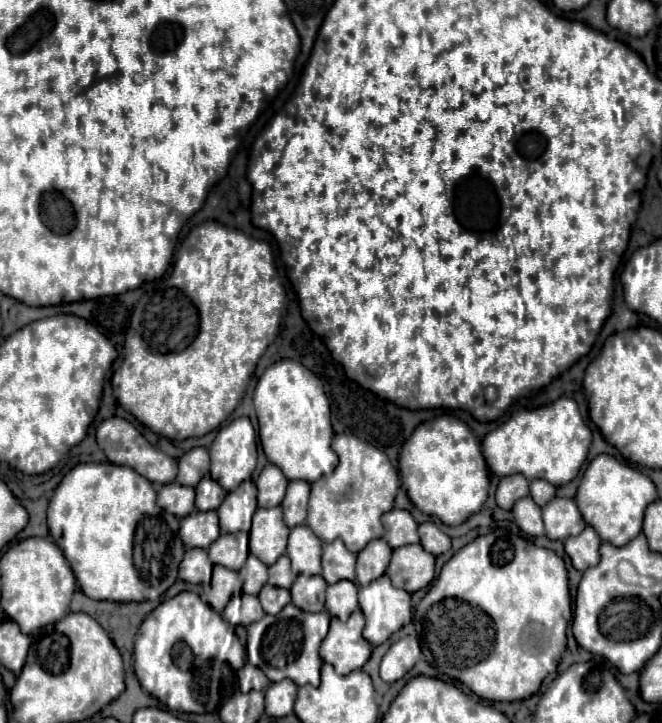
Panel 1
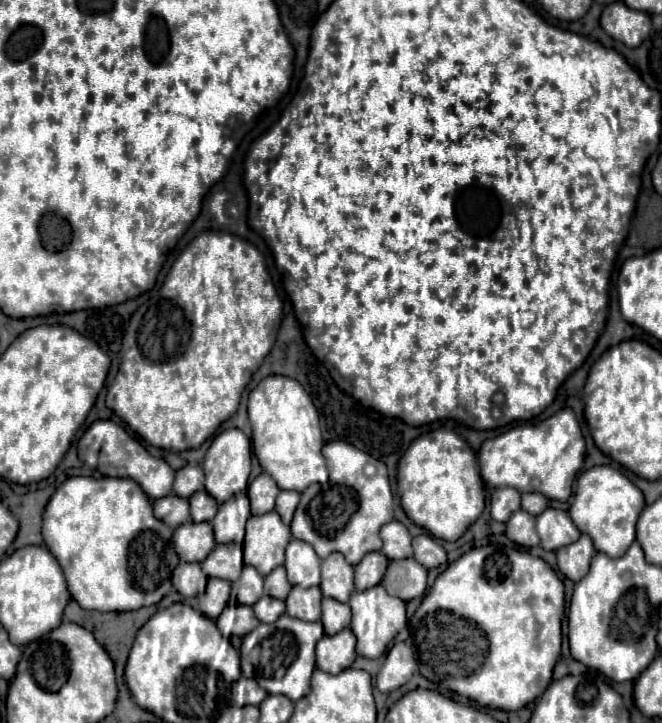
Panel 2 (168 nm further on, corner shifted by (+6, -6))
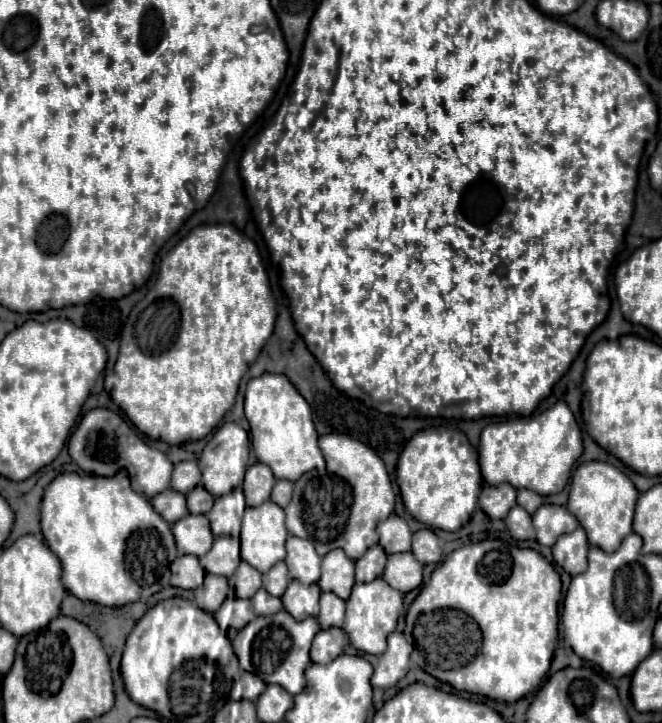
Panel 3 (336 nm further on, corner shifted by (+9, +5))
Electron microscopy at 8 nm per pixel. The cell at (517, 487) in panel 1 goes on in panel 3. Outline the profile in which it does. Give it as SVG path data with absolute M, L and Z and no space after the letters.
M500 484L500 486L484 486L480 494L480 508L490 516L490 518L506 518L506 512L514 508L516 504L516 490L510 484Z

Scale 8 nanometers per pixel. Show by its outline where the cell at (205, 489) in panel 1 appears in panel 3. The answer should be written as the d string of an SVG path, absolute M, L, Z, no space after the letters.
M198 484L194 490L190 490L186 494L186 498L188 498L188 510L198 512L198 514L206 514L214 504L214 496L210 492L206 492L206 488L202 488L202 484Z

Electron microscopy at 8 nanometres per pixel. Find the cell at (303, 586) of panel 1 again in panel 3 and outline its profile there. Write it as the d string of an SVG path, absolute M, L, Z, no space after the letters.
M292 580L282 596L284 610L294 616L294 620L304 620L306 616L318 616L318 598L320 588L318 584L302 584L298 580Z

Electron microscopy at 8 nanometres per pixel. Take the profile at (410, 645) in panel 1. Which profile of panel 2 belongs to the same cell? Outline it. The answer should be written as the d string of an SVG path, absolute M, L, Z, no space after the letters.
M407 641L395 643L389 649L387 659L377 673L377 689L381 693L399 689L401 685L405 685L411 679L415 669L417 669L417 661L415 661L415 653L413 653L413 645Z

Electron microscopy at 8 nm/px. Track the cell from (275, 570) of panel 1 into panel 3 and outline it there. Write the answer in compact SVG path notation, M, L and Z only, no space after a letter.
M278 562L270 568L270 572L266 572L264 576L264 588L266 592L270 592L272 596L282 596L282 592L286 590L288 584L288 570L284 562Z

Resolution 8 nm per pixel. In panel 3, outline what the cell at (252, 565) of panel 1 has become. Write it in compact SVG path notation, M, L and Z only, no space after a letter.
M240 562L236 572L236 596L252 598L254 592L258 592L258 588L262 588L262 574L248 562Z

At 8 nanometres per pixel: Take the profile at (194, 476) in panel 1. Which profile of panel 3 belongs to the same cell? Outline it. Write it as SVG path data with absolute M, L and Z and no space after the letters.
M180 462L174 466L174 474L172 474L172 488L186 494L190 492L190 488L198 486L202 474L196 462Z

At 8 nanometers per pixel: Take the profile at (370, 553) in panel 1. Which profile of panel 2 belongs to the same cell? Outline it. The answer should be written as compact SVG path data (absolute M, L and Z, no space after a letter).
M371 551L369 555L365 555L365 559L355 565L355 589L365 591L369 587L375 587L383 579L387 565L389 559L385 559L381 551Z

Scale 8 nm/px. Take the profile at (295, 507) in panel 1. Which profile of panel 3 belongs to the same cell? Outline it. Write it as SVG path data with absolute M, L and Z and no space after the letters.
M278 480L278 482L274 484L274 492L272 492L272 498L270 498L270 500L274 500L278 506L284 508L284 506L290 502L292 488L294 488L292 482L288 482L288 480Z

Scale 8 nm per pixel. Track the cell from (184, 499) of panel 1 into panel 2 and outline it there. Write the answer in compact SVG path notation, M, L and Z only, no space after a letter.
M167 495L165 499L155 499L153 509L157 519L167 523L169 527L179 527L181 523L191 523L189 515L189 499L181 499L179 495Z

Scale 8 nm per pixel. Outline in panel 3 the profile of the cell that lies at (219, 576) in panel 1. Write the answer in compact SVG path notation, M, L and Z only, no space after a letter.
M206 574L204 584L194 592L196 596L196 604L204 610L214 614L222 602L226 600L226 592L228 592L228 580L224 576L214 576L214 574Z

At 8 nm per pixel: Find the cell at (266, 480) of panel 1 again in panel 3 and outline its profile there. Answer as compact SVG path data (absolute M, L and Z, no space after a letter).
M254 464L246 470L246 478L244 478L244 496L246 496L246 504L248 506L258 506L266 500L270 500L272 494L272 486L274 486L276 478L272 474L272 470L266 464Z

